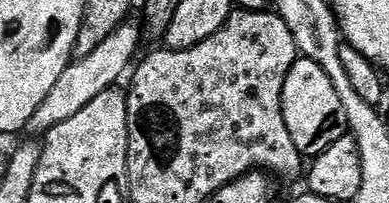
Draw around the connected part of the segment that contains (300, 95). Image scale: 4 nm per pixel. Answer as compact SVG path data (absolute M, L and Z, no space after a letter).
M305 58L294 61L284 82L282 109L284 126L288 126L288 134L292 134L292 142L296 142L296 150L300 150L303 158L324 154L324 150L328 150L332 142L340 142L340 138L347 135L348 118L344 114L340 97L336 94L336 86L332 86L328 74L324 74L324 70L316 66L316 62Z

